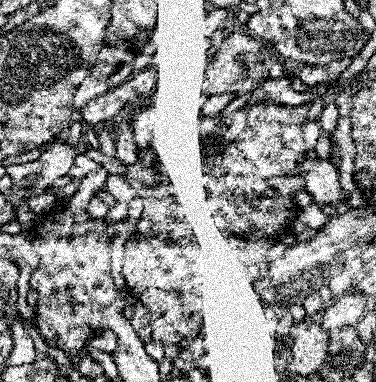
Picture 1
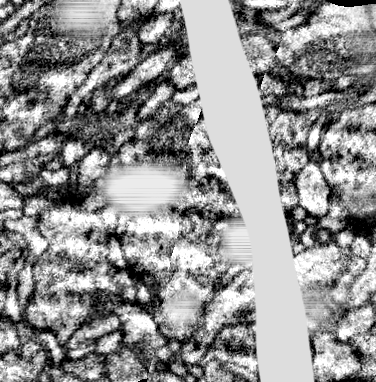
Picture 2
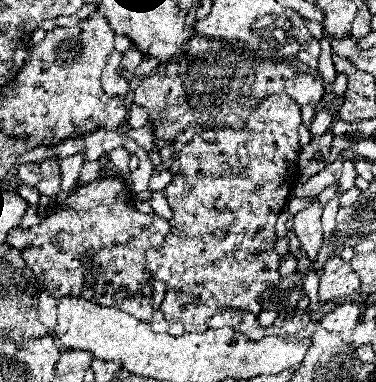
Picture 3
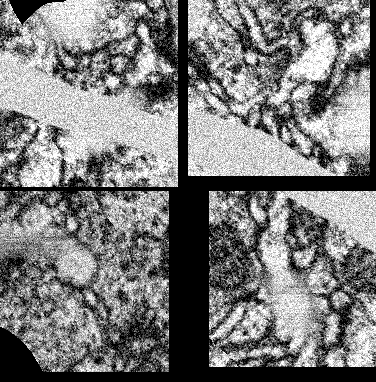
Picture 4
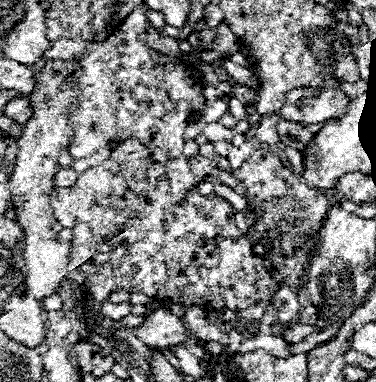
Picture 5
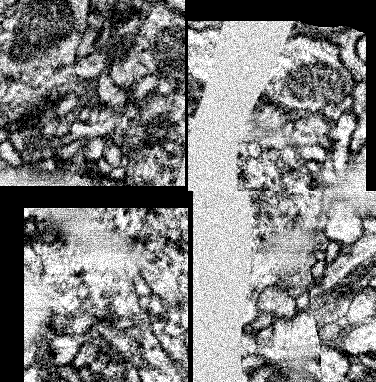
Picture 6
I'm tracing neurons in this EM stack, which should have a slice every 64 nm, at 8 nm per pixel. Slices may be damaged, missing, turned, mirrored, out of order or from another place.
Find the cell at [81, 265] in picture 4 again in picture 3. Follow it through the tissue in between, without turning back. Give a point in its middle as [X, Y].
[306, 225]

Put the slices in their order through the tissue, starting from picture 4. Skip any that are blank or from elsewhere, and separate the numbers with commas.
4, 2, 1, 6, 5, 3

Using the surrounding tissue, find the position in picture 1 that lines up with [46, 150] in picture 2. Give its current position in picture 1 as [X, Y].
[53, 164]

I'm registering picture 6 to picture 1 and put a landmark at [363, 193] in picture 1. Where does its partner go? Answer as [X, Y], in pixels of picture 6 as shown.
[370, 223]

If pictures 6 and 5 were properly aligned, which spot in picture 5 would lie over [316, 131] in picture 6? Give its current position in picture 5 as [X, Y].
[283, 306]

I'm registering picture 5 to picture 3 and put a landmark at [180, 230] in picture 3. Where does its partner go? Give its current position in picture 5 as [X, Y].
[164, 175]

